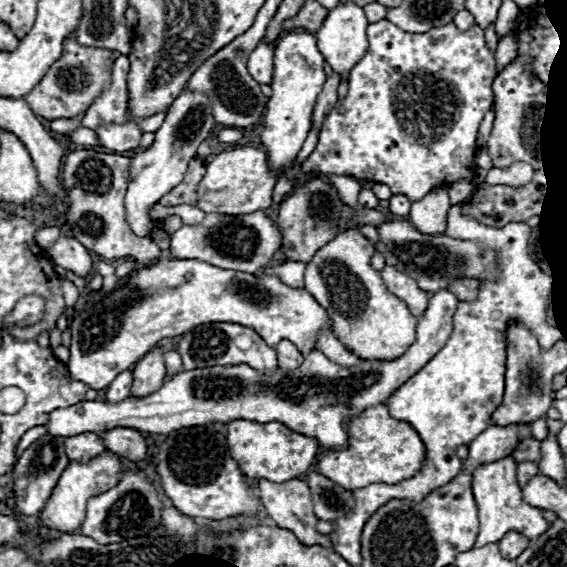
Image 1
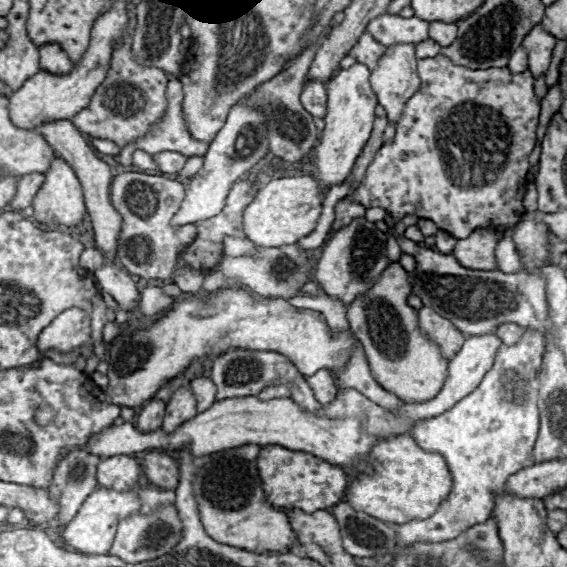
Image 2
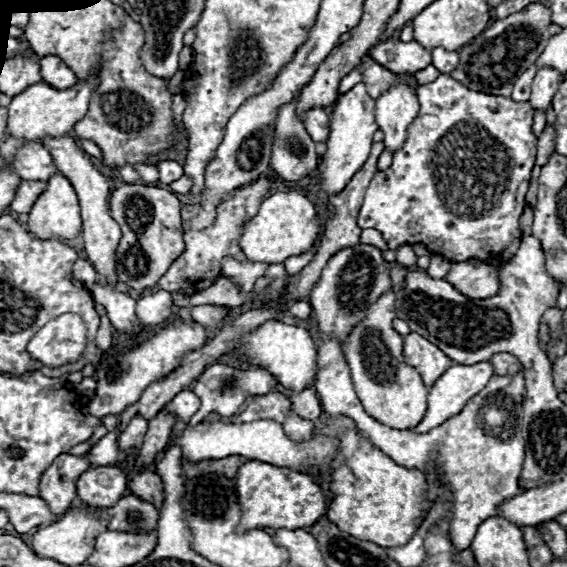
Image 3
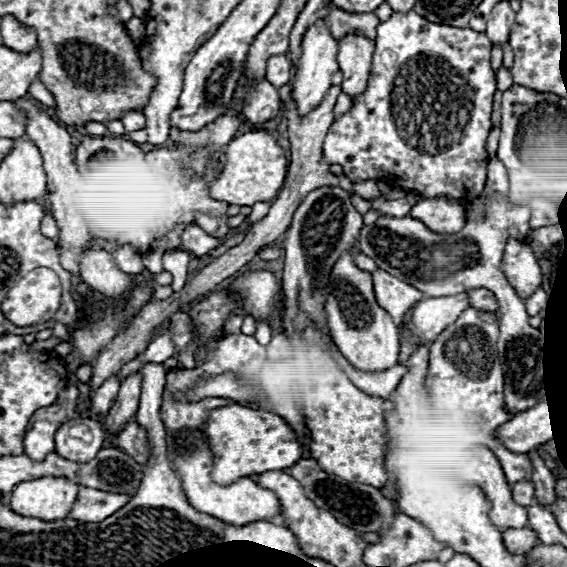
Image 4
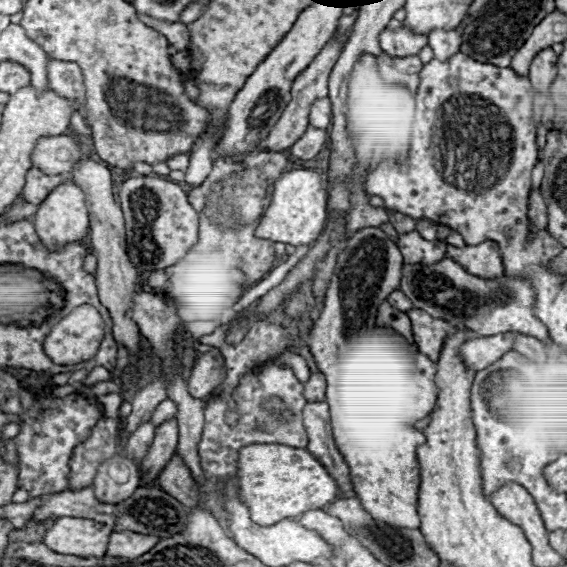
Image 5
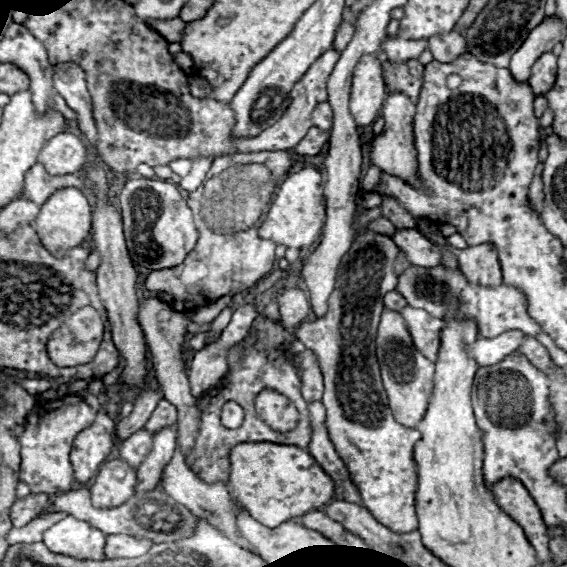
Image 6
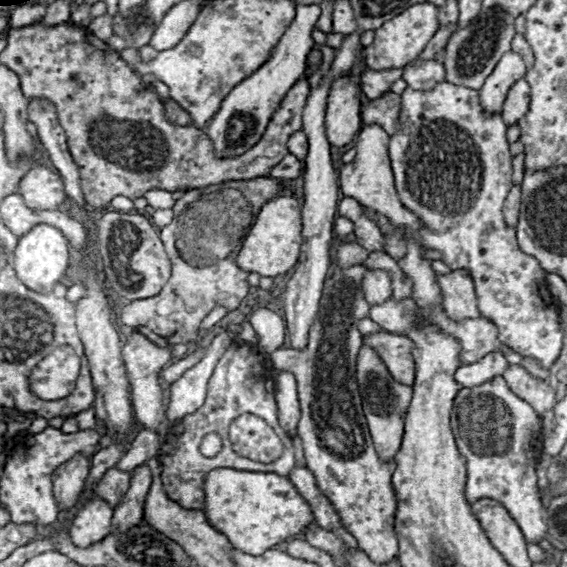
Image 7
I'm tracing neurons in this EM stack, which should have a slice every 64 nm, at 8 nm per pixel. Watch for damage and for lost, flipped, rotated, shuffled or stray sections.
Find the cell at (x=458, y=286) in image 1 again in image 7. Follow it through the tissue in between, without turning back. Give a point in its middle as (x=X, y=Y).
(x=529, y=389)

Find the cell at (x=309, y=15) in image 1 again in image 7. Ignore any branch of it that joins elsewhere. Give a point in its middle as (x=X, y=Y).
(x=385, y=110)

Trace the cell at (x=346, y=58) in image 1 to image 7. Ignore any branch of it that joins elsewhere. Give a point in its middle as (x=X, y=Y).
(x=369, y=179)

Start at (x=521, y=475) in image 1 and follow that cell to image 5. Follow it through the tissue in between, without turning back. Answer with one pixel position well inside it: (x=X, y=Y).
(x=560, y=540)

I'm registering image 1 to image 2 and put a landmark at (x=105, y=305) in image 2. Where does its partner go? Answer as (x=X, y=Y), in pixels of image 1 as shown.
(x=65, y=285)

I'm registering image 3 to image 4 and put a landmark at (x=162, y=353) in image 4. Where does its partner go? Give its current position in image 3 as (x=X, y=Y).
(x=187, y=405)

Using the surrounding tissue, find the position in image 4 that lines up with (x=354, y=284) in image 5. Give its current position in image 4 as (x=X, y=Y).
(x=314, y=245)

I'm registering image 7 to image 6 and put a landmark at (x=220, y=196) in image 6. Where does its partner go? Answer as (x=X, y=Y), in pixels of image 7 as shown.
(x=195, y=226)

